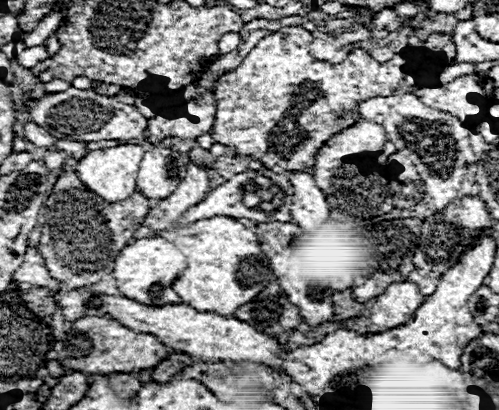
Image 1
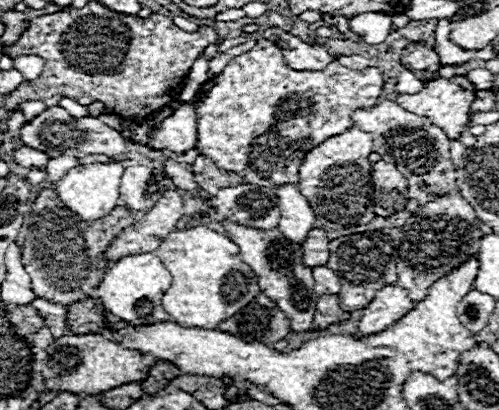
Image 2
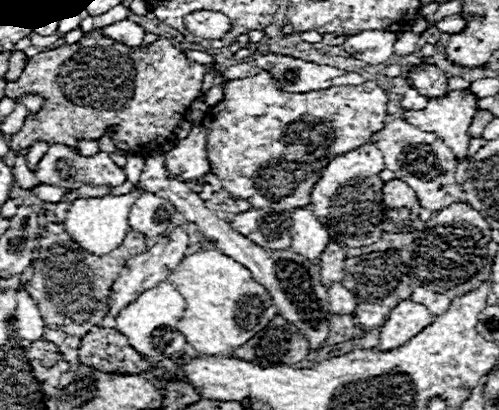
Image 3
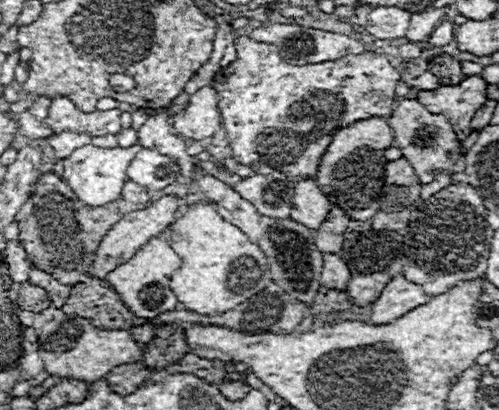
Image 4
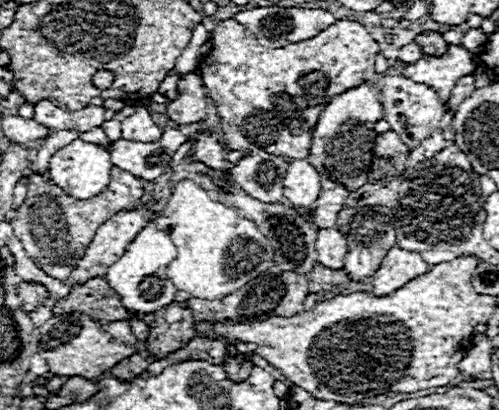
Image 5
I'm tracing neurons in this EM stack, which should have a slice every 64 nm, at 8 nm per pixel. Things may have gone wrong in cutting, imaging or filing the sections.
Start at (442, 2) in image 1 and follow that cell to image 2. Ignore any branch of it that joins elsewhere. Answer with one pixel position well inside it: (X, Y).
(424, 6)

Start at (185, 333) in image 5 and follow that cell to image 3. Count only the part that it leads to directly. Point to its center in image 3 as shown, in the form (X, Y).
(180, 395)

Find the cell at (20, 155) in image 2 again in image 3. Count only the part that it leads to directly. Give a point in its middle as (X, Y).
(48, 193)

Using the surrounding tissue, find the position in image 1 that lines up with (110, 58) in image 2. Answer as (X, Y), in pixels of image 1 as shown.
(132, 43)

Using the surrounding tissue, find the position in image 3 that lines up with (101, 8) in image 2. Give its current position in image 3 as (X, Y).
(101, 39)

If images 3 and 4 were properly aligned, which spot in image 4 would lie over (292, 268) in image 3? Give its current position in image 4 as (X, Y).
(288, 236)

